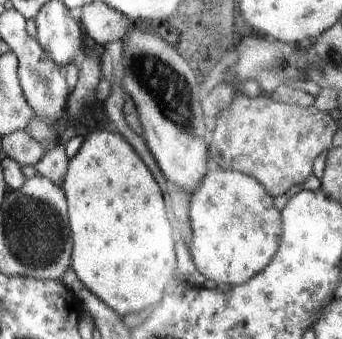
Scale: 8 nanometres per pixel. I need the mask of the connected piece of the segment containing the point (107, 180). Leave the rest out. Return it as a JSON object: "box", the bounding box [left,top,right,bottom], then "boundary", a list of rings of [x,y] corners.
{"box":[61,130,178,318],"boundary":[[[98,130],[89,134],[76,155],[69,160],[66,171],[65,182],[61,185],[66,195],[68,203],[68,220],[72,229],[72,254],[71,254],[71,269],[80,279],[83,287],[93,292],[105,305],[108,305],[115,313],[118,313],[122,318],[129,313],[137,313],[144,311],[149,307],[156,306],[163,297],[167,288],[177,280],[177,260],[175,255],[175,242],[178,238],[176,224],[172,216],[165,209],[165,201],[163,195],[153,179],[153,175],[149,173],[149,169],[145,167],[145,163],[139,159],[139,155],[133,151],[133,147],[123,138],[118,131]]]}

